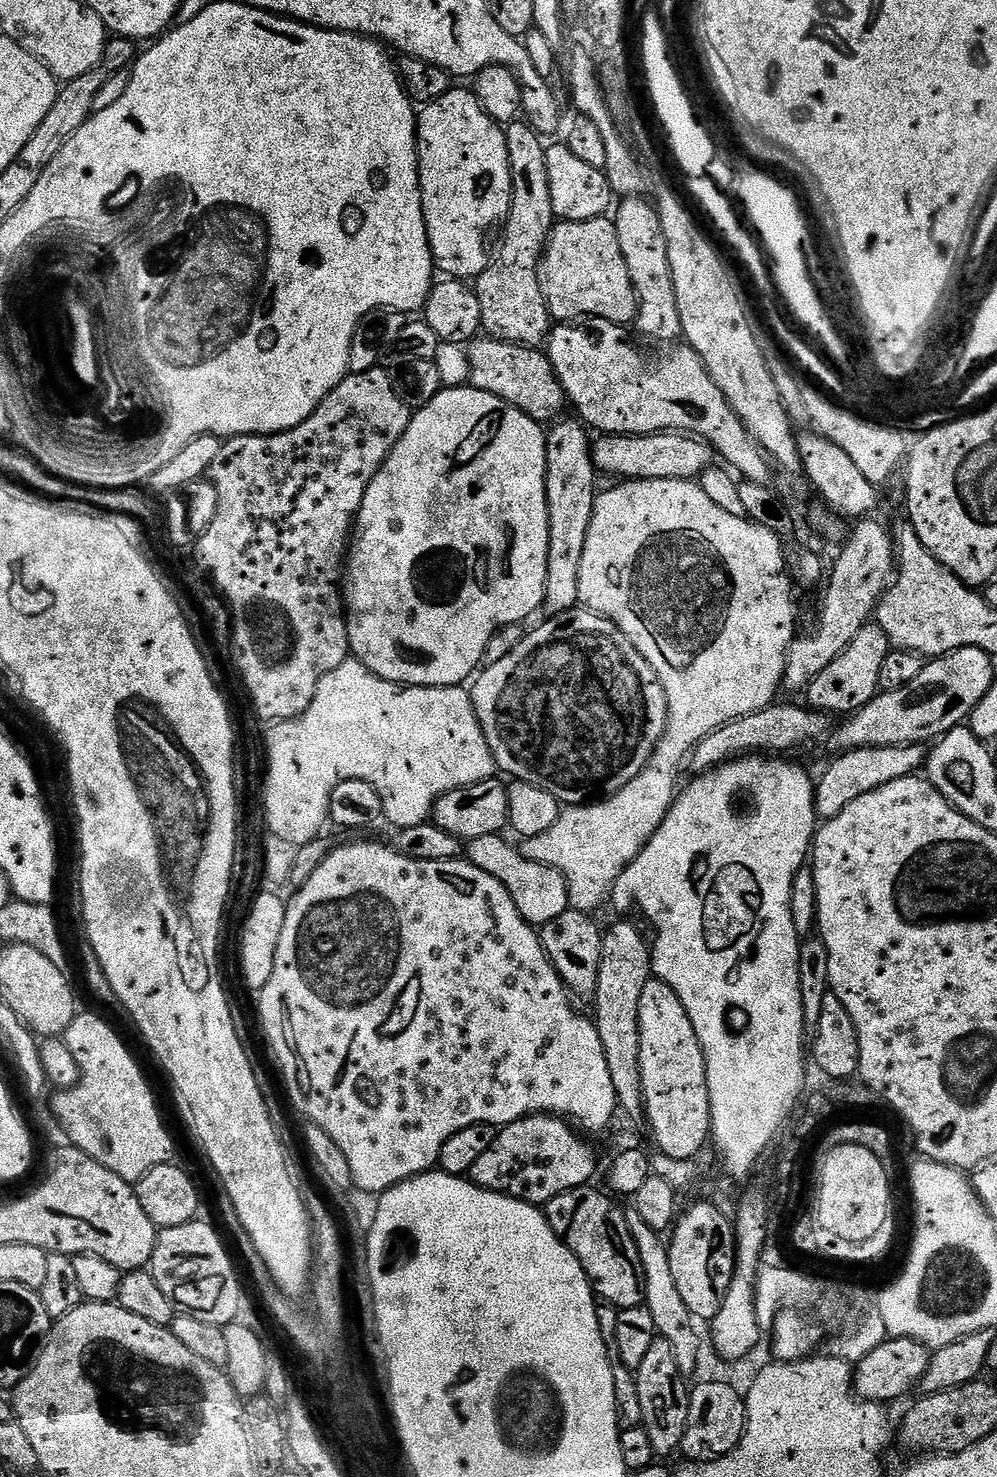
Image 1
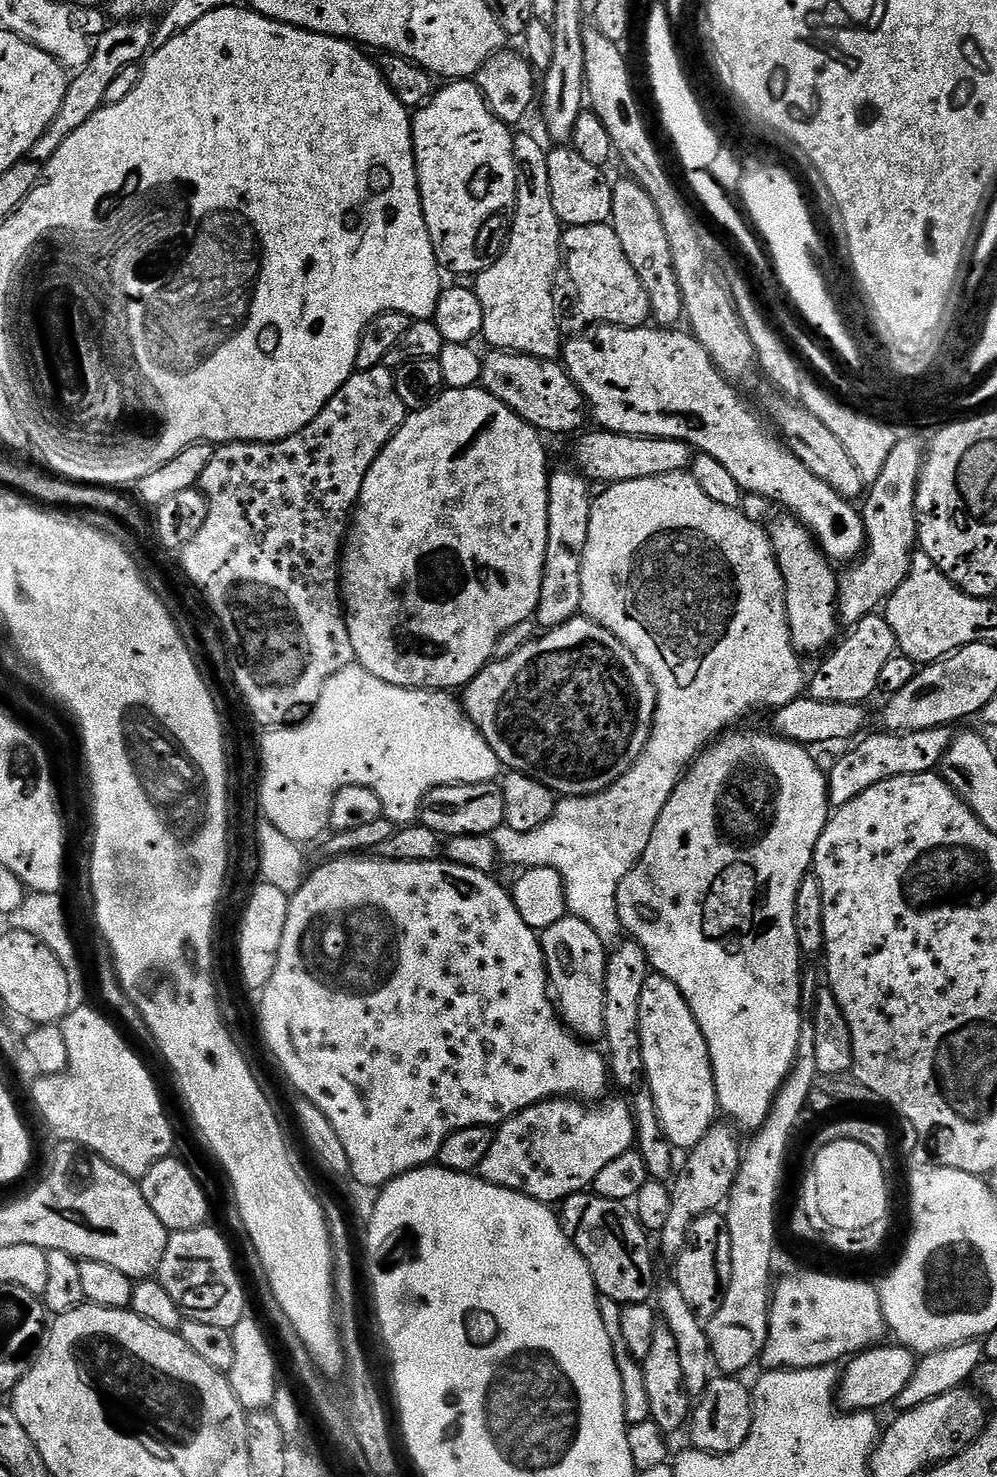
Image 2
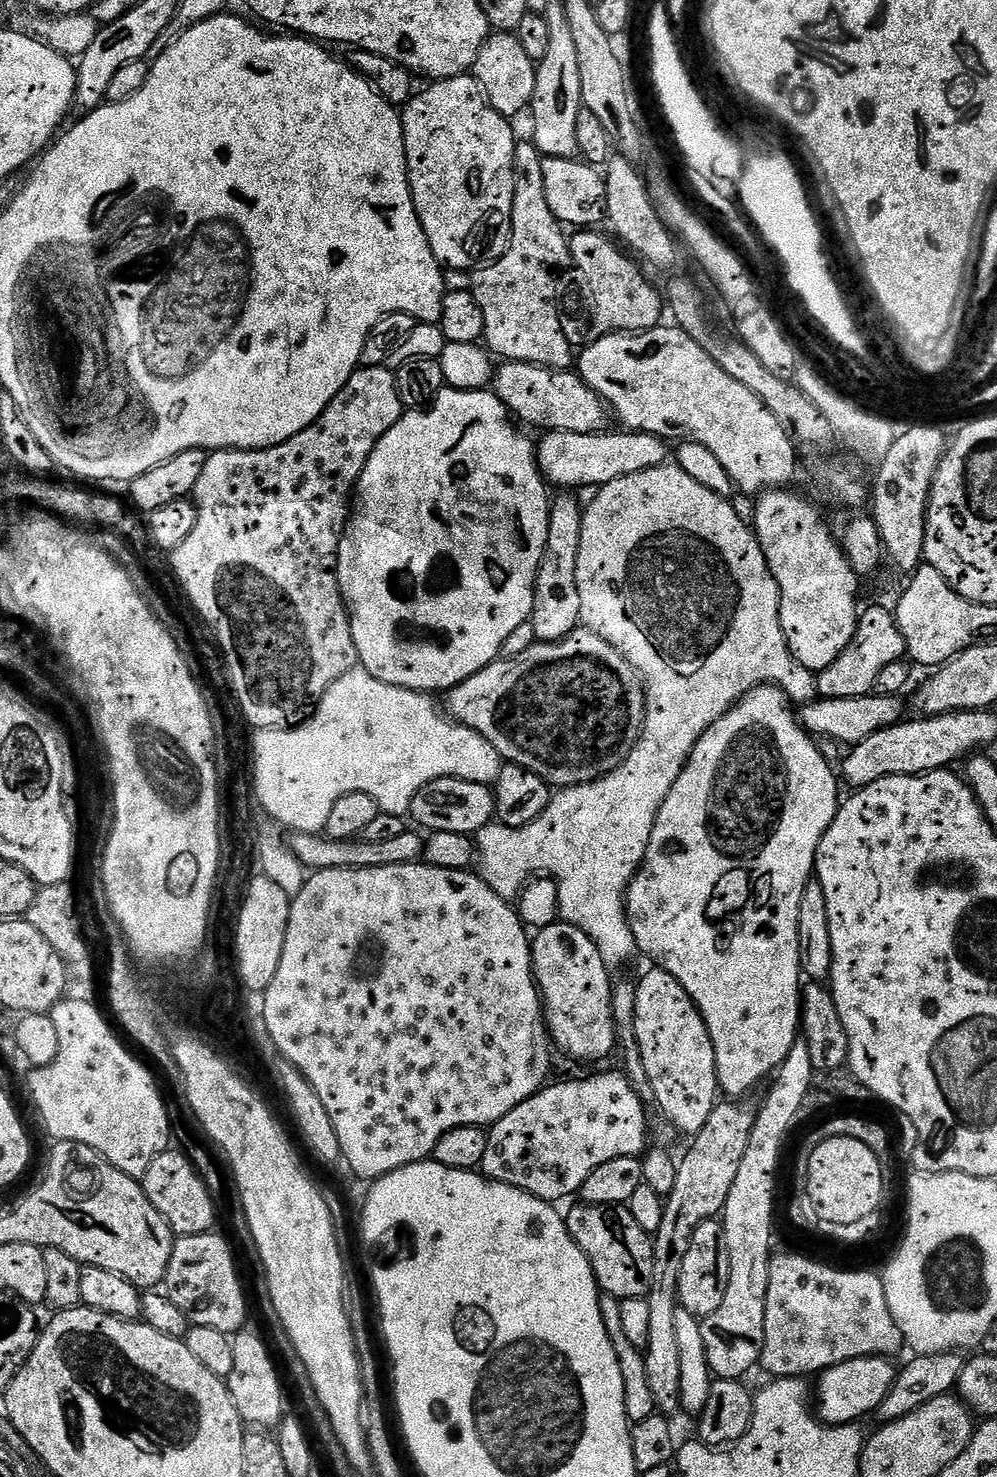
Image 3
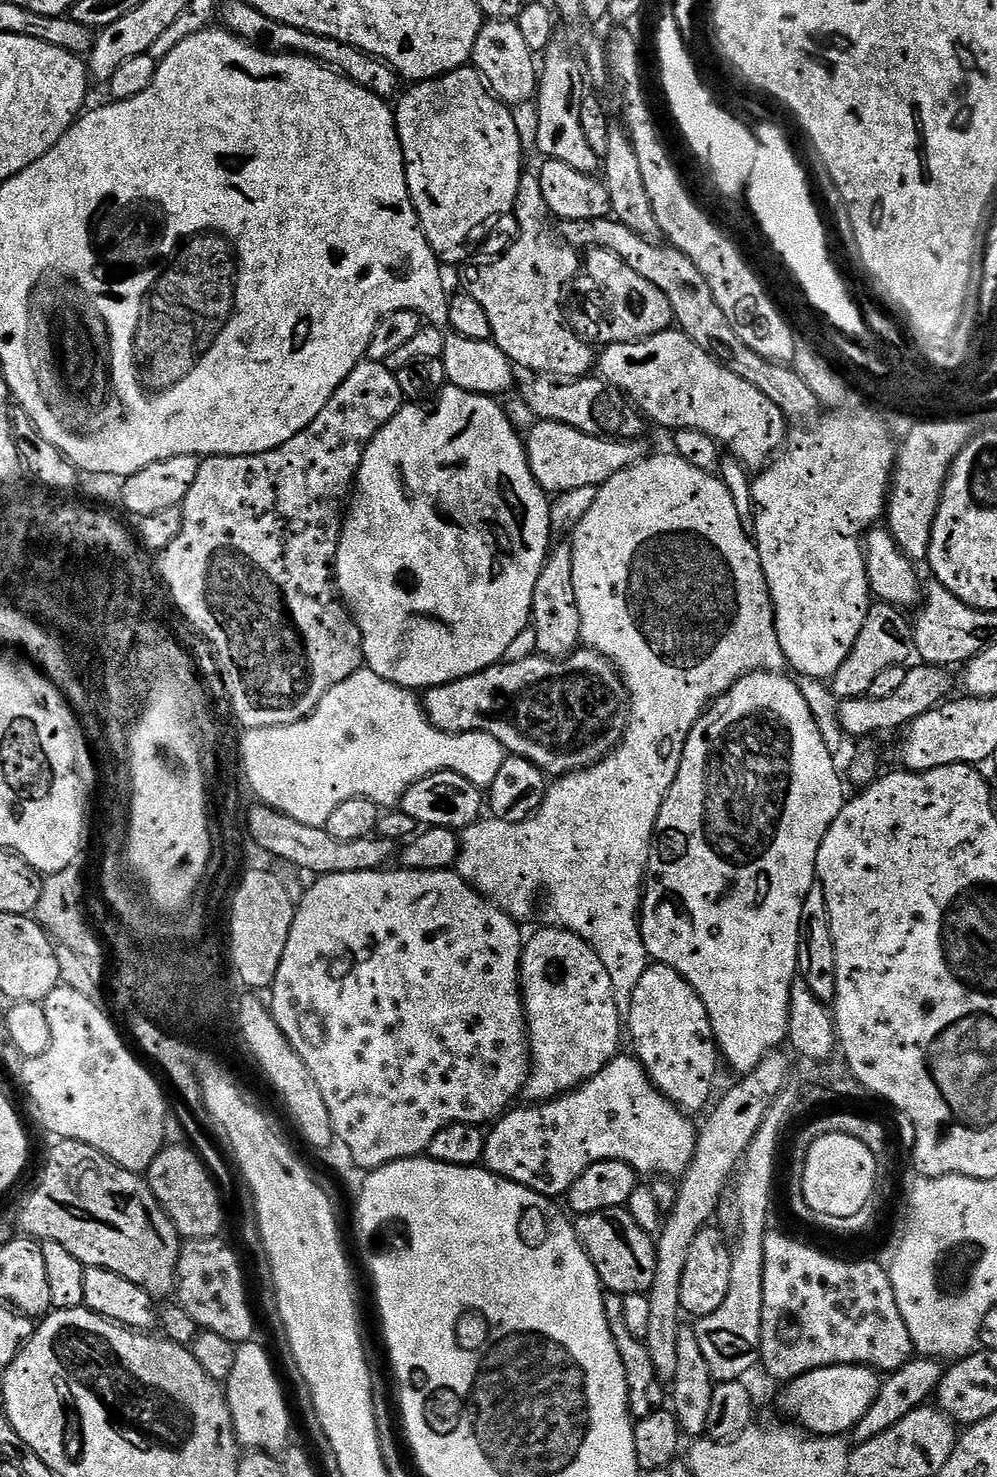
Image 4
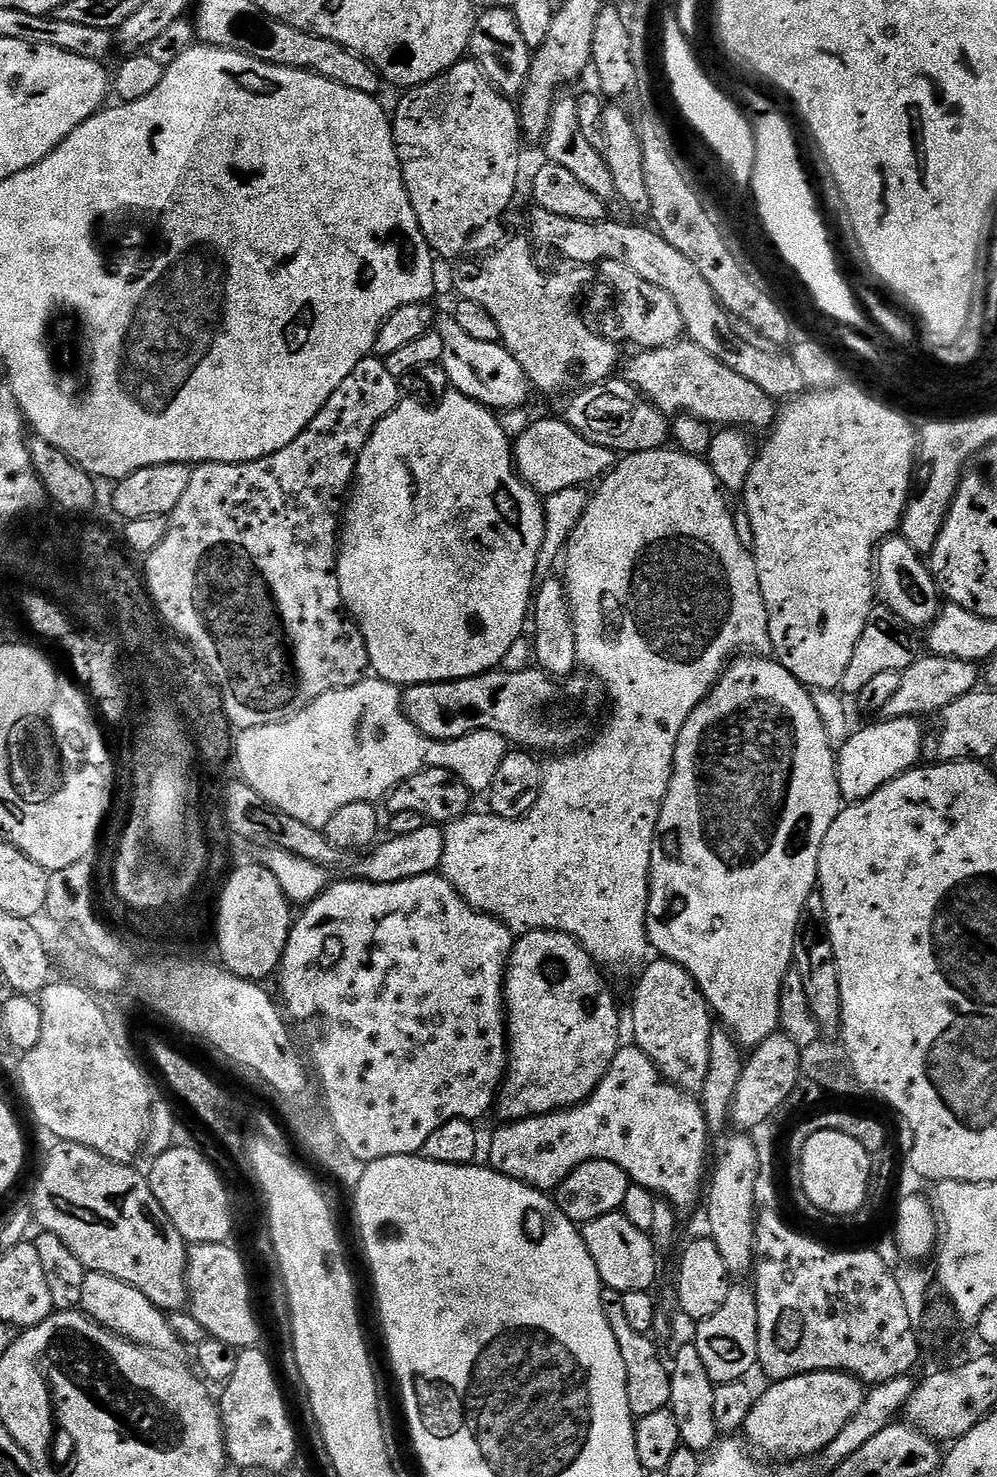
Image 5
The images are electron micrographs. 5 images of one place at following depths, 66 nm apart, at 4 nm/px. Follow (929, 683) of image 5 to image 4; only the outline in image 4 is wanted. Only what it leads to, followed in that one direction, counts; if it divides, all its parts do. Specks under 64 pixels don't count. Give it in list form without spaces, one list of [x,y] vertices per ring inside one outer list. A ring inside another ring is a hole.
[[[923,662],[917,663],[917,668],[914,666],[908,668],[906,678],[902,681],[902,686],[894,694],[890,694],[887,698],[870,698],[868,695],[859,696],[858,698],[850,698],[849,700],[839,701],[838,718],[840,719],[840,729],[849,736],[876,736],[879,732],[892,732],[902,730],[914,718],[918,718],[922,714],[926,714],[931,708],[937,708],[943,704],[945,700],[953,695],[952,692],[952,672],[946,668],[937,668],[935,664],[926,664]]]

